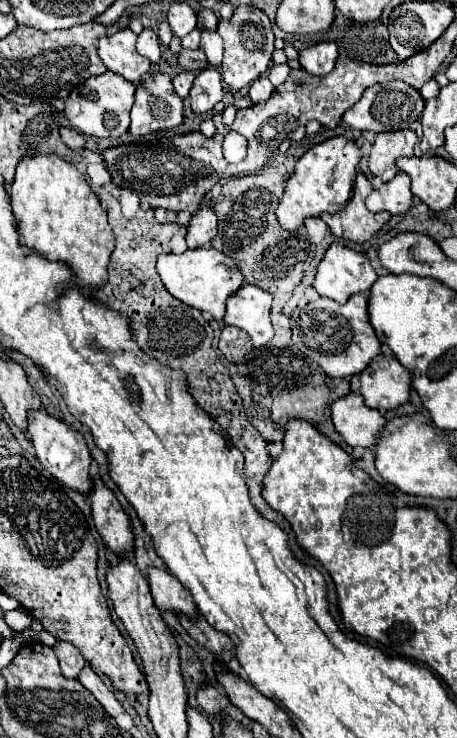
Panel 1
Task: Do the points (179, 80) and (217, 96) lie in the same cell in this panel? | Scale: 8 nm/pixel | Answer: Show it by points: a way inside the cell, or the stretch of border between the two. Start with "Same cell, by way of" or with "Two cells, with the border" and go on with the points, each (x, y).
Two cells, with the border (189, 99), (189, 94), (197, 74)

